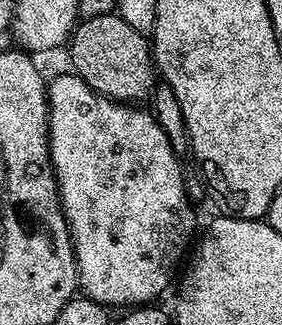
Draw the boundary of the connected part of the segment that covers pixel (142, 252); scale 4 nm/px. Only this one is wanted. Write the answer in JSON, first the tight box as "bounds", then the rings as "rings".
{"bounds":[47,73,195,309],"rings":[[[74,73],[59,75],[47,83],[47,140],[51,150],[51,170],[55,172],[63,216],[71,230],[79,274],[78,290],[108,309],[134,309],[154,304],[158,300],[155,298],[170,285],[171,278],[172,283],[176,278],[175,266],[184,262],[192,246],[191,234],[195,231],[195,211],[187,196],[183,171],[175,160],[178,159],[177,153],[169,145],[169,137],[165,137],[161,125],[157,125],[154,114],[139,107],[142,106],[98,95],[80,75]]]}

